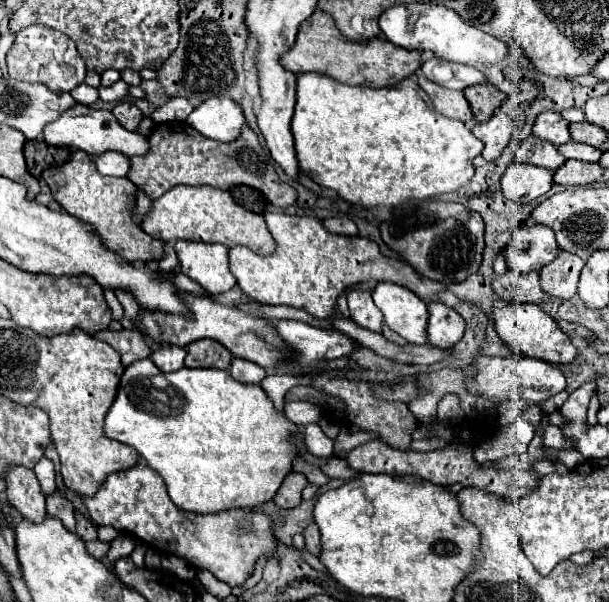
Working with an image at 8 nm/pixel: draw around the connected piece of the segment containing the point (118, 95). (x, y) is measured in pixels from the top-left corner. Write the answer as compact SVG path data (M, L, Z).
M120 79L112 87L98 87L98 93L100 93L102 101L122 101L128 97L128 89L130 89L130 85Z

